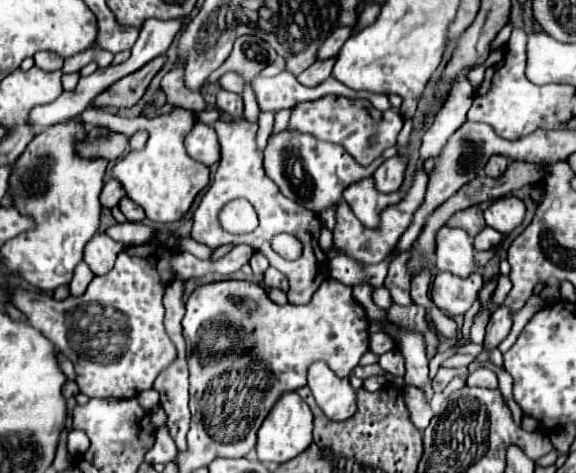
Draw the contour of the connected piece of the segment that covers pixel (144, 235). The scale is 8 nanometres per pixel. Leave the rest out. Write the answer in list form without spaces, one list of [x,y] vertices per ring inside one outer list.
[[[114,224],[106,228],[106,234],[118,242],[130,242],[130,244],[144,244],[154,236],[154,230],[144,224]]]

